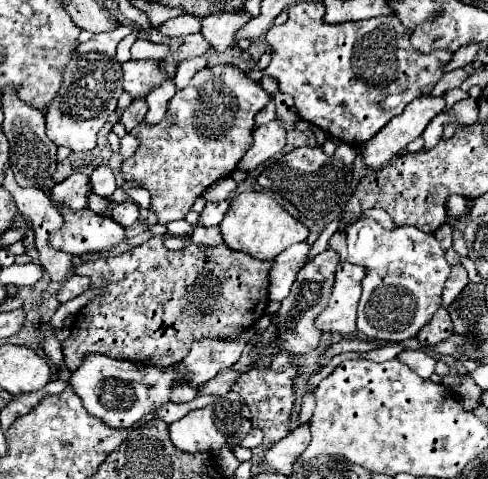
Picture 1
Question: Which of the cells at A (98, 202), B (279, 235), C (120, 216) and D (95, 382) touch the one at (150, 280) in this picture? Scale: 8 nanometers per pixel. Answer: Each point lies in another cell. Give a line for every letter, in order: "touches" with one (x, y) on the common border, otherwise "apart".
A: apart
B: touches (246, 253)
C: apart
D: touches (104, 355)

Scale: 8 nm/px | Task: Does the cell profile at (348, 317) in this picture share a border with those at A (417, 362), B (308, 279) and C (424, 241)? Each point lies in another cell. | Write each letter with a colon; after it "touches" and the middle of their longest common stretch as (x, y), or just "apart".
A: apart
B: touches (327, 301)
C: touches (361, 288)

